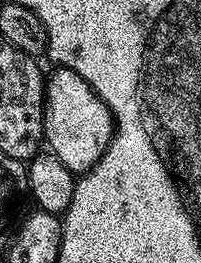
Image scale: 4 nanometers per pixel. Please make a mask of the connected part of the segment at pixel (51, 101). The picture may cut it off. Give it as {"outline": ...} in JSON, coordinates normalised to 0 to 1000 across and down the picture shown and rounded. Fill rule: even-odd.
{"outline":[[[279,251],[264,270],[219,316],[219,540],[363,665],[393,669],[512,593],[567,506],[567,452],[418,297],[318,251]]]}

